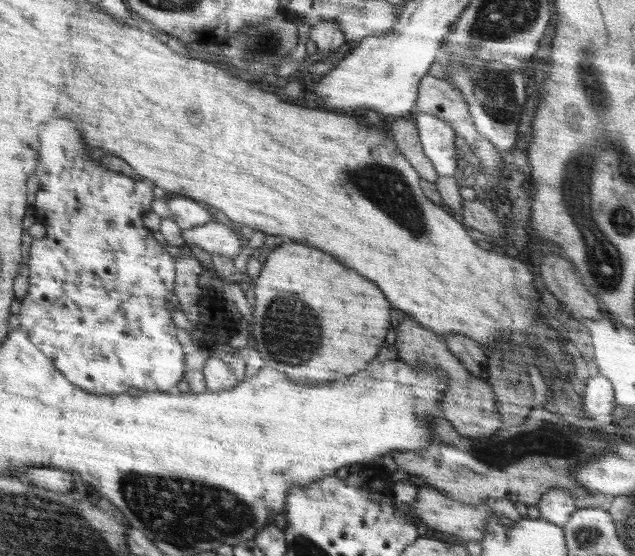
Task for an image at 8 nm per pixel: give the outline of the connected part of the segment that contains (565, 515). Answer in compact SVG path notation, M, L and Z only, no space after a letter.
M552 489L544 493L536 506L539 508L541 518L564 527L576 512L574 499L572 493L567 490Z

